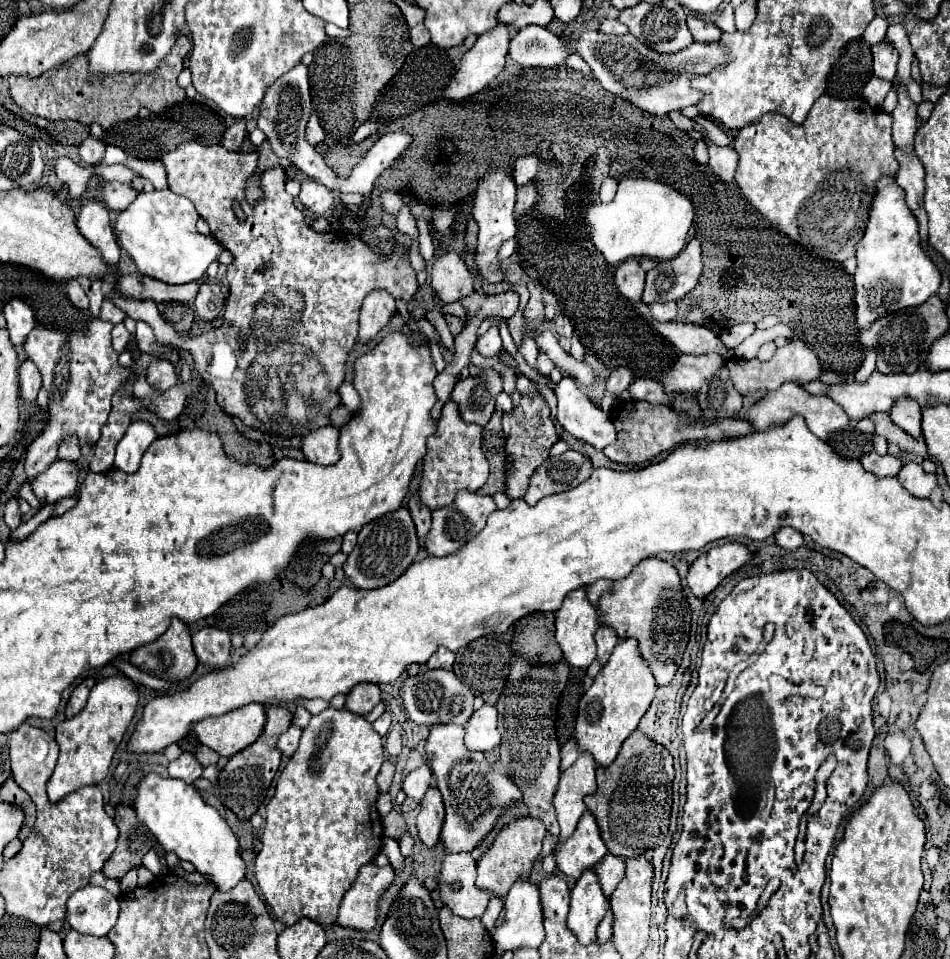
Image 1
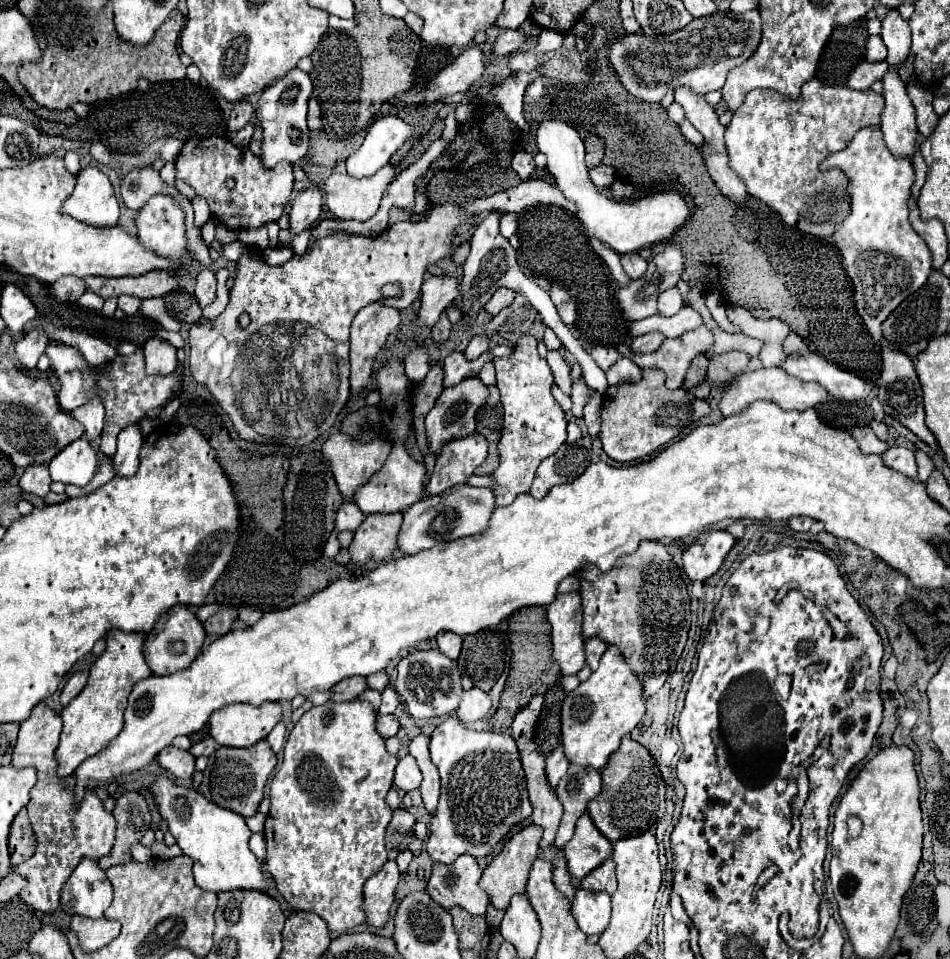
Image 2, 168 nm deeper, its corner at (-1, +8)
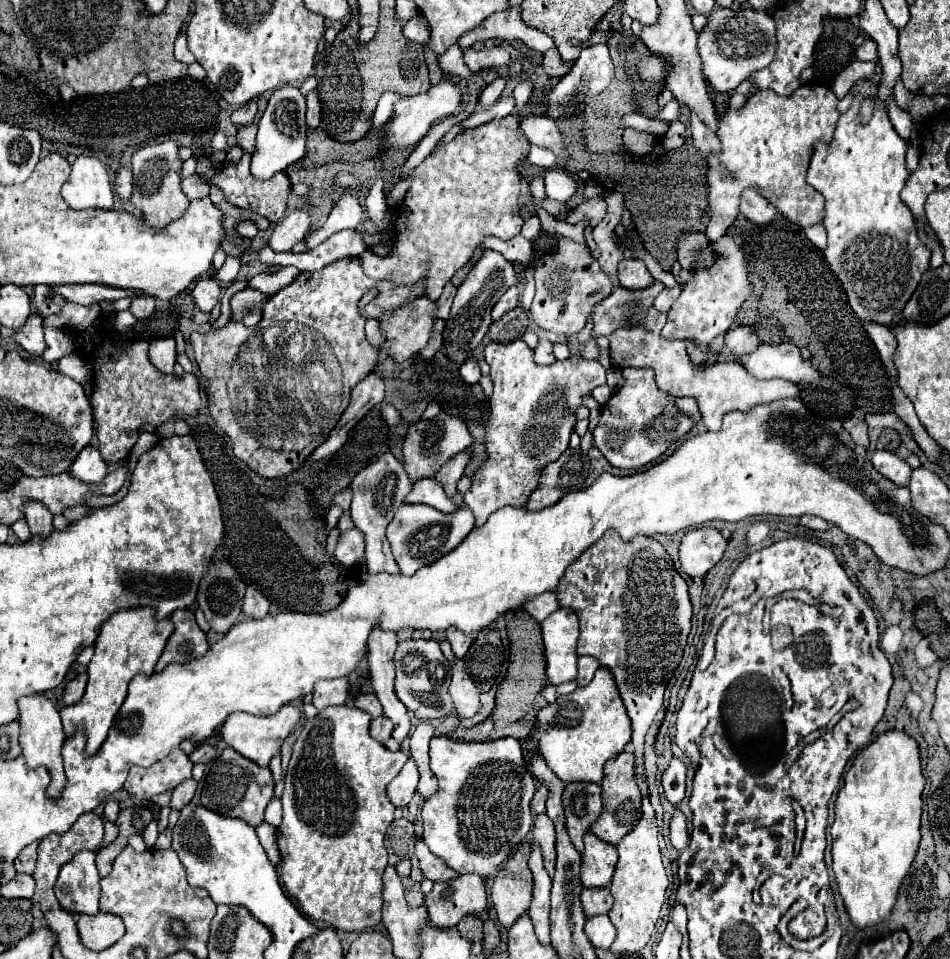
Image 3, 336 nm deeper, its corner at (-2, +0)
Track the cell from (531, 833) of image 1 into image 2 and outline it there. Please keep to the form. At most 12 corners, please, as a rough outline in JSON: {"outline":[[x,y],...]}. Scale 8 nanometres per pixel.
{"outline":[[527,825],[483,869],[495,909],[525,891],[541,829]]}

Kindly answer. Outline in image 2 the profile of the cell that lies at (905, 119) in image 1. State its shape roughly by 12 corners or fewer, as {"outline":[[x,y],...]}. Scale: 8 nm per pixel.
{"outline":[[893,9],[883,19],[887,63],[901,69],[909,57],[911,29]]}

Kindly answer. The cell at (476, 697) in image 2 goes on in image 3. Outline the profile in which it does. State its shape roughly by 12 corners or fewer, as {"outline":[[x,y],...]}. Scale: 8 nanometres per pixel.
{"outline":[[454,659],[448,687],[460,719],[480,707],[478,689],[462,659]]}

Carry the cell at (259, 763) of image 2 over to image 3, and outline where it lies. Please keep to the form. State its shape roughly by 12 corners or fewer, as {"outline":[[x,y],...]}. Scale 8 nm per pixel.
{"outline":[[232,747],[210,763],[200,805],[252,827],[274,795],[270,769]]}

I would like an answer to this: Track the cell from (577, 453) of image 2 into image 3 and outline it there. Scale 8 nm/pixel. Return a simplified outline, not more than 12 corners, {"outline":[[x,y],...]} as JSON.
{"outline":[[566,449],[550,463],[526,509],[540,511],[582,489],[590,459]]}

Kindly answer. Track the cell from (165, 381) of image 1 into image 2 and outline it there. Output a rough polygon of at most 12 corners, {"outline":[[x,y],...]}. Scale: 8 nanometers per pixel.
{"outline":[[161,339],[143,347],[151,375],[177,369],[177,349]]}

